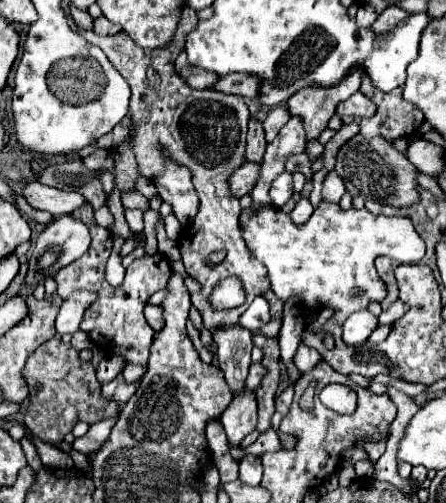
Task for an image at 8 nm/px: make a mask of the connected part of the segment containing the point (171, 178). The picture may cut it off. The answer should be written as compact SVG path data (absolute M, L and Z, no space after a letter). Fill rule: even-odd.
M162 152L162 156L164 156L166 168L164 168L162 176L158 176L154 180L154 186L160 194L160 198L172 206L174 216L186 228L194 222L198 204L200 204L194 184L192 184L192 174L186 166L180 166L174 160L170 160L170 156L166 152Z

